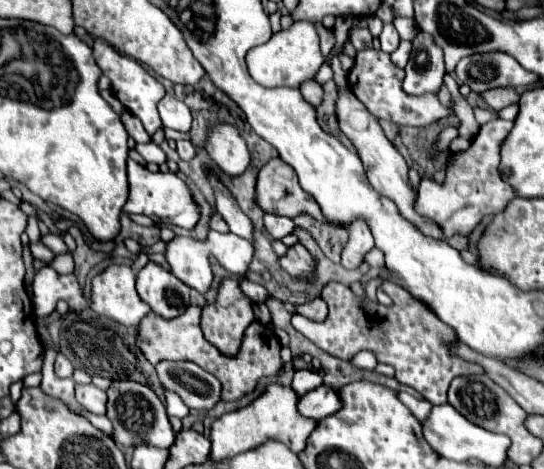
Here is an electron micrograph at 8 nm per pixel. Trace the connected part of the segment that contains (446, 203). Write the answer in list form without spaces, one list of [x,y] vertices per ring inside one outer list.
[[[500,118],[486,122],[480,128],[478,136],[472,140],[472,146],[464,152],[458,152],[452,164],[446,168],[446,180],[442,184],[430,178],[422,178],[414,208],[420,216],[440,226],[446,238],[452,238],[454,234],[468,236],[486,214],[496,214],[498,210],[502,210],[502,206],[506,206],[506,202],[514,198],[512,188],[506,182],[502,182],[498,174],[500,144],[508,136],[512,126],[512,122]]]

